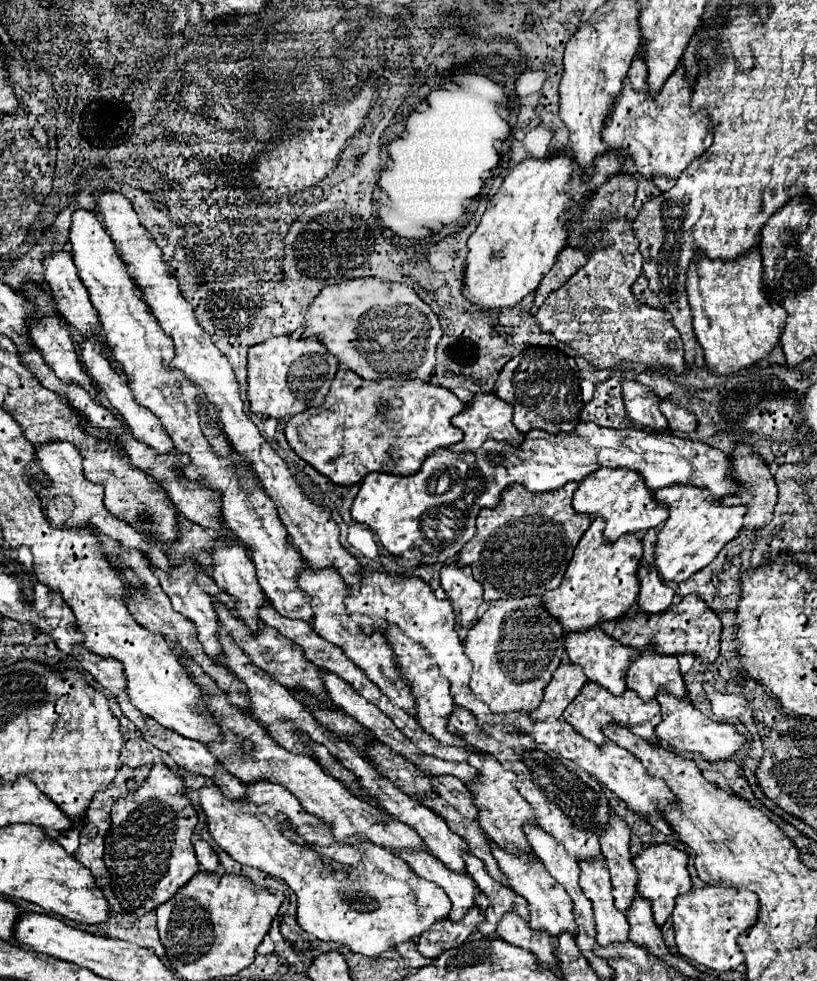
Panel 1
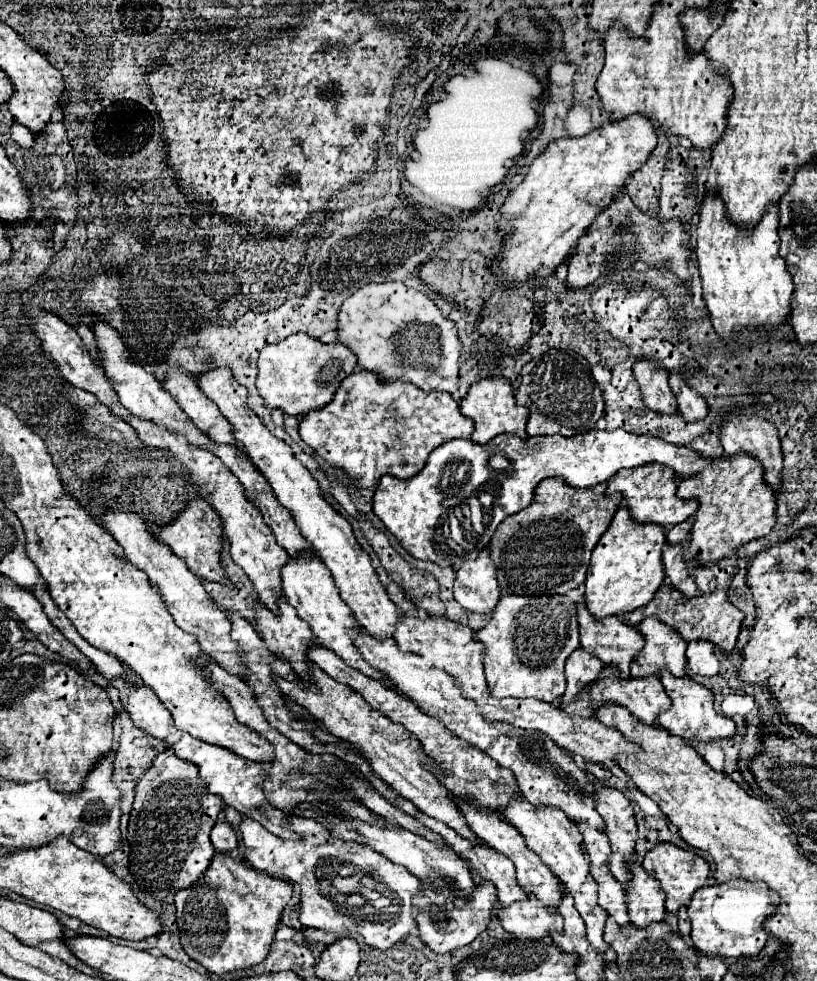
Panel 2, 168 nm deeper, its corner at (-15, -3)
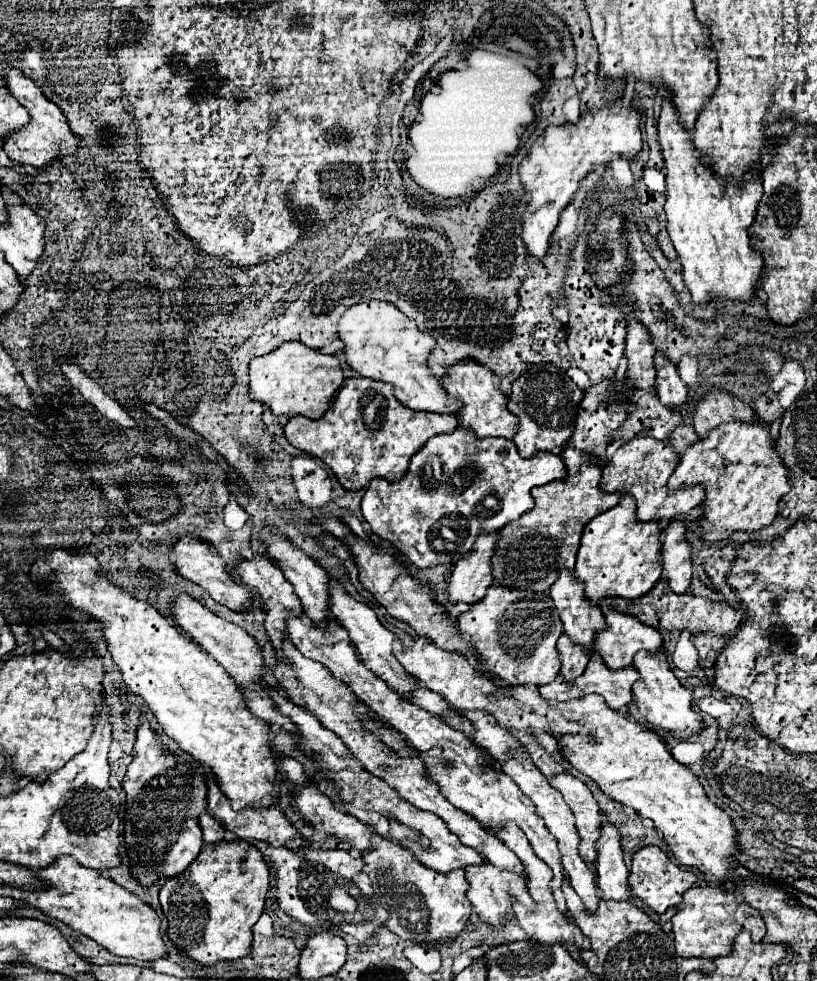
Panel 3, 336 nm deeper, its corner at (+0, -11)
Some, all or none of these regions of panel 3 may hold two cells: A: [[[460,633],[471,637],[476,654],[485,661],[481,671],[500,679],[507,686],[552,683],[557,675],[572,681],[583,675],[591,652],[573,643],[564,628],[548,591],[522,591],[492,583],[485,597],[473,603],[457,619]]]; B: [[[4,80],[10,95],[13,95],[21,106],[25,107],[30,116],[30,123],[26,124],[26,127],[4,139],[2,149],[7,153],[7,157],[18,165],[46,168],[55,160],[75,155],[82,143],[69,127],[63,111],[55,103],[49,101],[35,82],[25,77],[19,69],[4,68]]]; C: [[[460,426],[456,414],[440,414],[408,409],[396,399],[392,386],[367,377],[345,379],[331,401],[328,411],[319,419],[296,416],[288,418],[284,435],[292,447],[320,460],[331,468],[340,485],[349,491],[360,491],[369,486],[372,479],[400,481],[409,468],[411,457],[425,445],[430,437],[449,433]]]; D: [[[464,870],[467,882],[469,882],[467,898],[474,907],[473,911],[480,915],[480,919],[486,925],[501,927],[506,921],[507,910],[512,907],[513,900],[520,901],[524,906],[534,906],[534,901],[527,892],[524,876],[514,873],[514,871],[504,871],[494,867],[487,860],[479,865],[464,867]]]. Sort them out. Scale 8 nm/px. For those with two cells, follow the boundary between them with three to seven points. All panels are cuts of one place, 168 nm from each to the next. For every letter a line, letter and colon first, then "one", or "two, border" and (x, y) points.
A: two, border (563, 633), (558, 637), (555, 644), (560, 658), (559, 674)
B: one
C: one
D: one

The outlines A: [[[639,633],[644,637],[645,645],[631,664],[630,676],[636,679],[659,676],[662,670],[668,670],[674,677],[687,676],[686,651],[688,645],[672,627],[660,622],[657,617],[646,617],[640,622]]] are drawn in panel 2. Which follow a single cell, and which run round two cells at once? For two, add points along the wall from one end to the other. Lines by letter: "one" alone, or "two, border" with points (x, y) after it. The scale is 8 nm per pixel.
A: one

